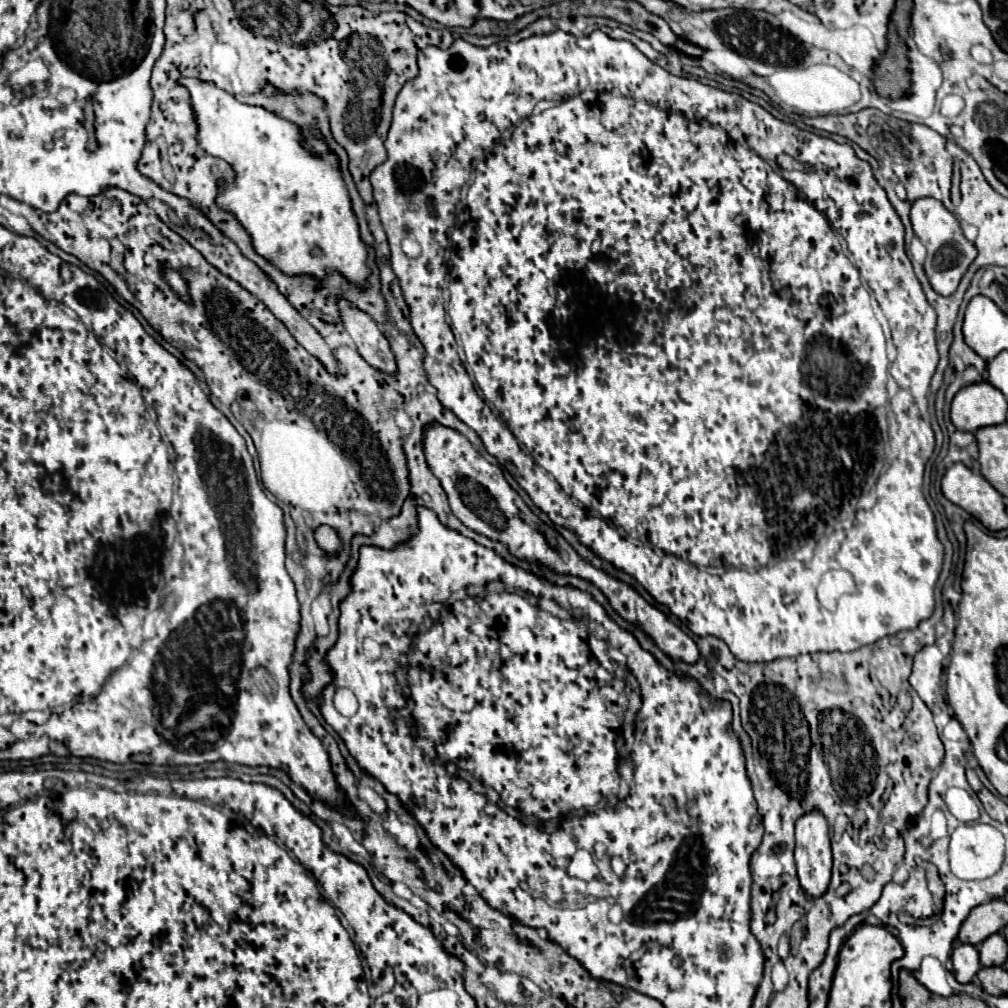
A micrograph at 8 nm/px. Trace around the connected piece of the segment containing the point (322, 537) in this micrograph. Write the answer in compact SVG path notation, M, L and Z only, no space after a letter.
M320 525L314 531L314 539L318 543L318 547L326 553L326 555L336 555L342 551L342 541L336 533L336 529L332 529L330 525Z

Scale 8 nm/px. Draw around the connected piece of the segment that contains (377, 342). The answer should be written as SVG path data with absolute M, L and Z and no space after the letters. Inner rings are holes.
M338 301L338 303L340 303L340 315L344 321L344 327L350 333L350 337L354 339L358 353L374 369L388 373L388 375L394 375L396 373L396 359L394 359L394 353L390 349L388 339L384 337L384 333L376 325L376 321L370 315L350 307L350 303L344 303L344 301Z

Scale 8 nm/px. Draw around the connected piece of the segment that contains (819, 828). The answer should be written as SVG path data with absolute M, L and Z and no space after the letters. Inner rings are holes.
M812 811L796 821L796 865L798 879L808 897L822 897L830 885L832 853L828 823L824 815Z

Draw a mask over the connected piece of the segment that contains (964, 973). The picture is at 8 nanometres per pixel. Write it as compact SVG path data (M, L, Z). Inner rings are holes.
M974 945L956 947L952 953L952 961L954 961L954 977L958 983L970 983L982 967L978 949Z

